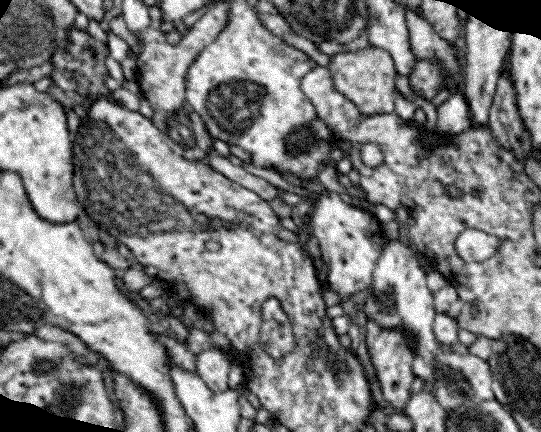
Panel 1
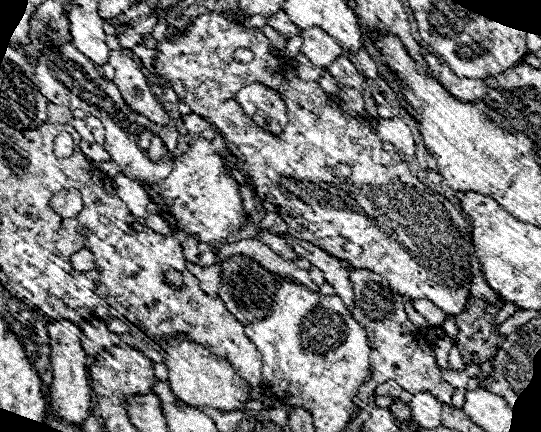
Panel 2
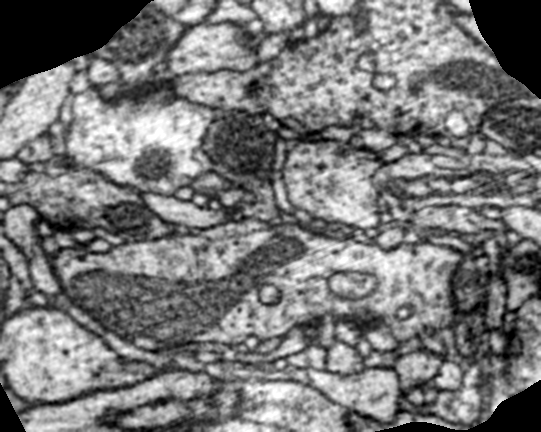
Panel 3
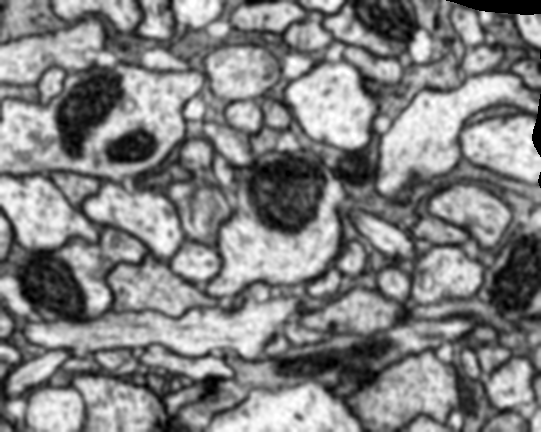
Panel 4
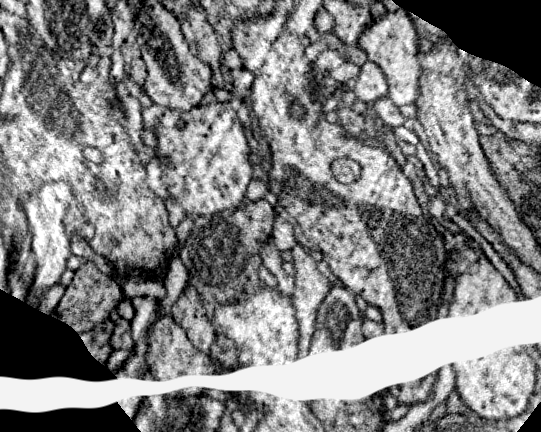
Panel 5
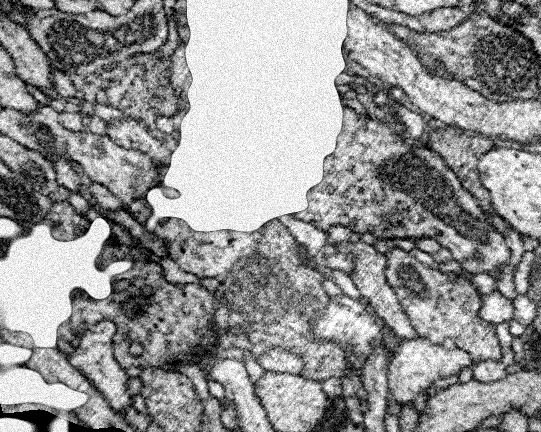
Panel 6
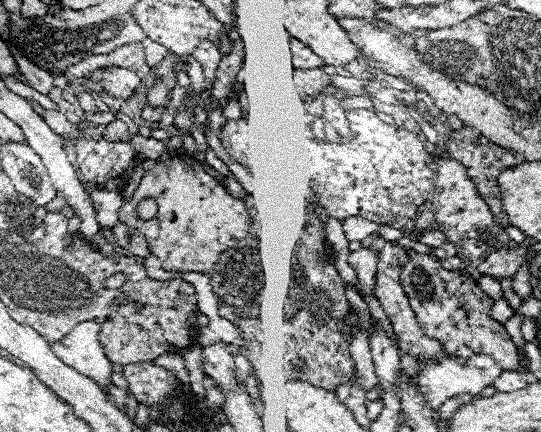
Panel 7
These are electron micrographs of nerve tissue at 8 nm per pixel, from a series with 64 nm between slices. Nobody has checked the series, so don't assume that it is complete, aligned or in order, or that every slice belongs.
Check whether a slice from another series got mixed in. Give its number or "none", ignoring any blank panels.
4

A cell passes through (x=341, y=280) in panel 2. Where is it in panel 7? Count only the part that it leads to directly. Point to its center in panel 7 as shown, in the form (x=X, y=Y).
(x=392, y=260)

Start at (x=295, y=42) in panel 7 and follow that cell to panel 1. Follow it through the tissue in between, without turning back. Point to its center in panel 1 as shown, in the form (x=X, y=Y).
(x=213, y=367)

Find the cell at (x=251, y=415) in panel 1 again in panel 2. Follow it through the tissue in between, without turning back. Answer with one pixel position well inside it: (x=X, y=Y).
(x=279, y=21)

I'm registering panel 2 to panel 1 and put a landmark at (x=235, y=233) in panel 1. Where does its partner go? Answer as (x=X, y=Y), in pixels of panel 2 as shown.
(x=322, y=189)

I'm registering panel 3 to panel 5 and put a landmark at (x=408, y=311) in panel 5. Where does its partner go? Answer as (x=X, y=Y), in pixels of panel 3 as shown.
(x=93, y=279)

